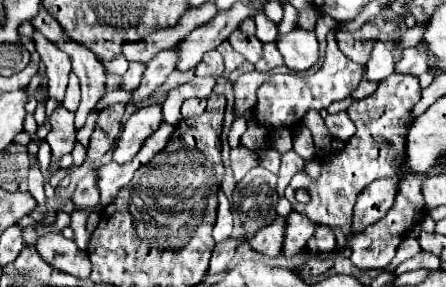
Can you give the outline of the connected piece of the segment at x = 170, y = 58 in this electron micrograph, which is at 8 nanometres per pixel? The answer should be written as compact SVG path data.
M177 49L161 51L159 55L155 55L155 59L151 63L147 63L143 79L141 79L139 87L133 91L131 103L139 103L139 101L147 99L157 87L161 87L165 83L167 75L171 71L175 71L175 63L177 63Z

